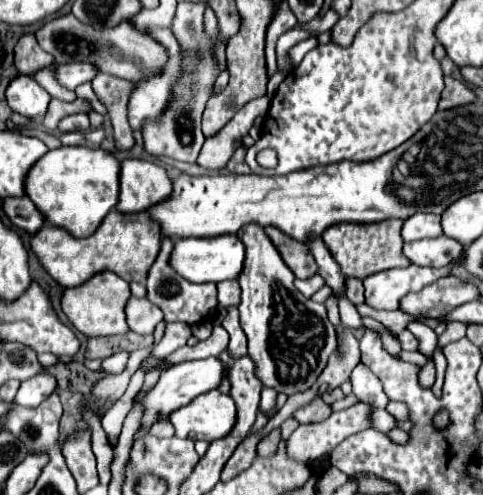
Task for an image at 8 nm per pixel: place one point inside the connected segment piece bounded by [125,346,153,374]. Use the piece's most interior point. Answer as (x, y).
(136, 358)

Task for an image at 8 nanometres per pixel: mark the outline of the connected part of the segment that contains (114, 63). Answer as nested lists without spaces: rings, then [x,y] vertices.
[[[73,14],[53,18],[45,22],[37,32],[35,38],[39,46],[55,56],[57,64],[65,62],[93,62],[99,72],[129,80],[129,82],[143,82],[153,76],[159,76],[167,66],[167,52],[151,34],[145,30],[137,30],[129,20],[119,22],[113,28],[93,28],[89,24],[79,22]]]

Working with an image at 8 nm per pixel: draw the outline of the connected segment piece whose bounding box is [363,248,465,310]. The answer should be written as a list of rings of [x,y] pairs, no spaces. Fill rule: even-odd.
[[[465,248],[457,262],[447,264],[443,268],[421,268],[421,266],[409,264],[405,268],[391,268],[385,272],[371,274],[369,278],[363,280],[365,302],[377,310],[397,310],[401,304],[401,298],[425,288],[427,284],[437,282],[439,278],[449,276],[455,266],[463,264],[463,258],[465,258]]]

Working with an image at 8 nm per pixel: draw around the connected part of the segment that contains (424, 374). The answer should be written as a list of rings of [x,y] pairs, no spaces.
[[[429,360],[421,370],[419,370],[419,384],[423,388],[431,388],[435,382],[435,370],[433,370],[433,362]]]

